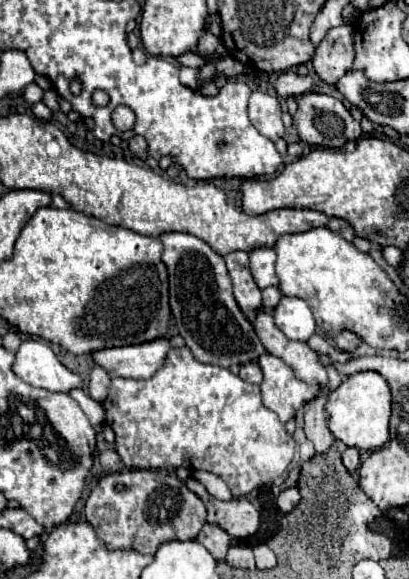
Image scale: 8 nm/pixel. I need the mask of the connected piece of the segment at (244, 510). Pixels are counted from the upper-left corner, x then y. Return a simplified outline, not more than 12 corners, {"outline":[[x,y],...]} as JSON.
{"outline":[[193,477],[185,485],[207,507],[207,521],[243,539],[260,526],[260,509],[245,497],[219,501]]}

